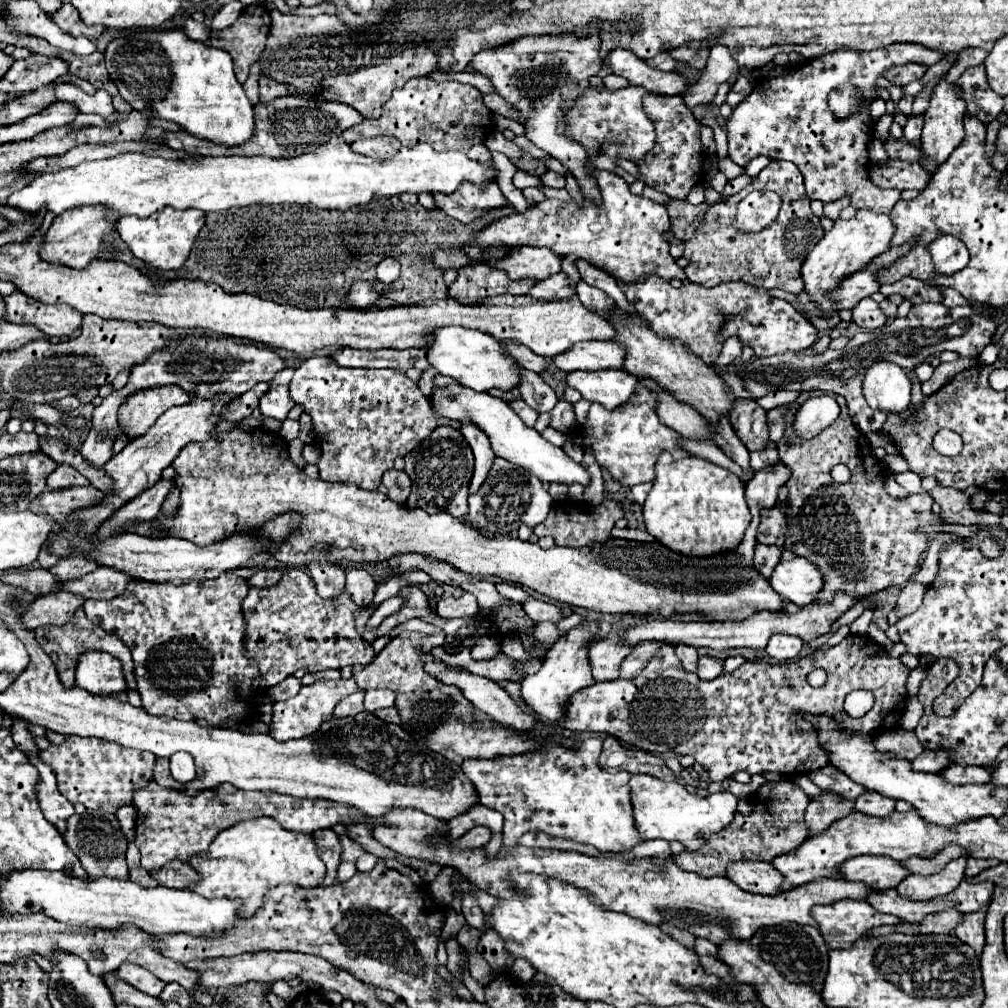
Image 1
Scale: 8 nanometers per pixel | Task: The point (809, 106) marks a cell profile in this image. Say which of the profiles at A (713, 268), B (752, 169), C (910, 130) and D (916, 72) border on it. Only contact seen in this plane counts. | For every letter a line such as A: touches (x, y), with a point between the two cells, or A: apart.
A: touches (801, 175)
B: touches (760, 155)
C: apart
D: touches (905, 63)

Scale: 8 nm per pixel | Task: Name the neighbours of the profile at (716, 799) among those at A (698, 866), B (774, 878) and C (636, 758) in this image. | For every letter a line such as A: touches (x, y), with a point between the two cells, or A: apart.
A: touches (712, 836)
B: apart
C: touches (655, 776)

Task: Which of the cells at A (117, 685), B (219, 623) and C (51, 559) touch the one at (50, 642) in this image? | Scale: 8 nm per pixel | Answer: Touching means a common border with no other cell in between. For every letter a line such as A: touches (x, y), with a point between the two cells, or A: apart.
A: touches (107, 652)
B: touches (117, 638)
C: apart

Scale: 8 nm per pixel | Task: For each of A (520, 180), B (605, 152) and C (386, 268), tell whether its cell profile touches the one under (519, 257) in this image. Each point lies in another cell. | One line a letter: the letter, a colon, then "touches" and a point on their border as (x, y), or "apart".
A: apart
B: apart
C: apart

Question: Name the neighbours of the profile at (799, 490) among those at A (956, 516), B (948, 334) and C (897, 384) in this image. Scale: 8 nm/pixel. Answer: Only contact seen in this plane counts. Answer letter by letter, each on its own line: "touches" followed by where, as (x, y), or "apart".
A: touches (943, 518)
B: touches (846, 405)
C: apart

